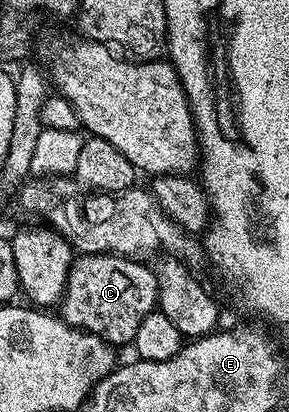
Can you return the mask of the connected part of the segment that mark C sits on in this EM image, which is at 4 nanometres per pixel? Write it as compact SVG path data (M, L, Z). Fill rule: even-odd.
M84 254L75 257L66 280L66 291L62 294L60 317L72 328L100 335L115 348L133 343L136 328L140 328L144 316L152 313L158 304L158 285L153 269L145 261L122 258L119 254Z

